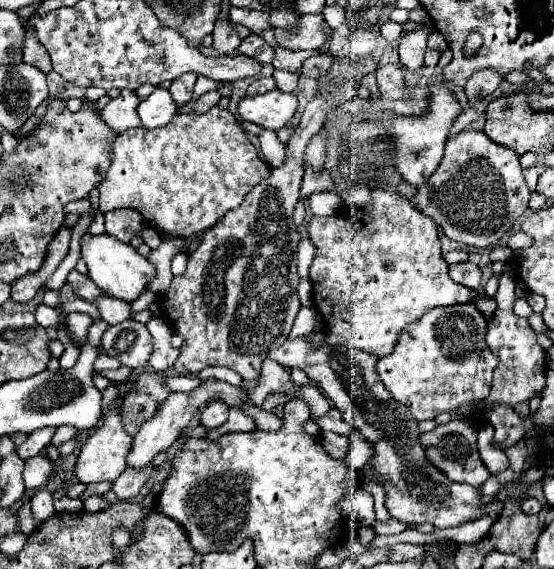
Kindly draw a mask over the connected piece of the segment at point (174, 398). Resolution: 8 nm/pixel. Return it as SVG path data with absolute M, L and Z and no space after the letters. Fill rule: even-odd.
M214 379L204 381L196 391L170 395L170 397L162 403L162 407L156 411L156 415L154 415L150 421L146 421L146 423L140 427L138 435L134 437L134 445L132 445L132 449L130 449L130 453L128 453L128 459L126 459L128 467L138 469L138 471L144 469L144 467L152 467L152 465L154 465L154 463L152 463L154 457L156 457L158 453L168 451L168 449L174 445L174 441L180 437L182 429L184 429L184 427L190 423L190 419L196 415L196 411L202 409L208 401L214 401L214 399L222 399L228 407L242 407L244 403L250 401L248 395L246 395L246 391L244 391L242 387L234 387L234 385L228 385L228 383L224 383L224 381L214 381Z

